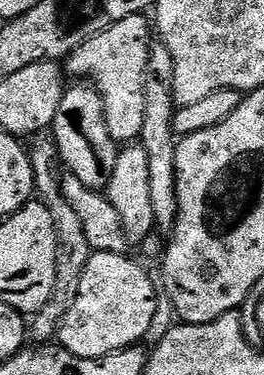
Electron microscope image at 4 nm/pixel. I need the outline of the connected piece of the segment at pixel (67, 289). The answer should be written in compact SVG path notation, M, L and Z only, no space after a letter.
M45 140L29 150L29 159L33 165L36 197L49 209L51 220L55 224L57 255L55 256L55 288L51 292L51 300L47 300L47 304L43 304L43 308L32 315L27 326L27 334L34 343L49 344L58 337L61 322L67 316L71 304L75 304L75 296L79 292L79 280L87 268L89 257L95 252L91 244L87 244L87 232L83 232L83 220L79 220L79 216L72 211L61 191L62 175L57 174L57 170L59 171L57 147L52 141Z

